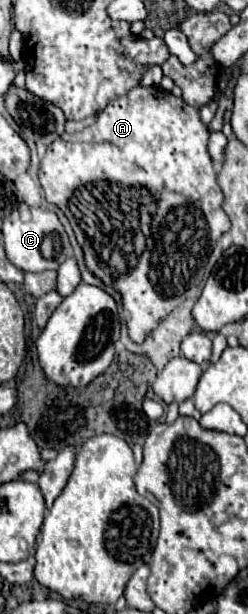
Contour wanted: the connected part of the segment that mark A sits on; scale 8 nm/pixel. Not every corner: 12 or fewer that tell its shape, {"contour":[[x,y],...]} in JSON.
{"contour":[[113,99],[45,199],[143,341],[193,297],[223,193],[199,111]]}

